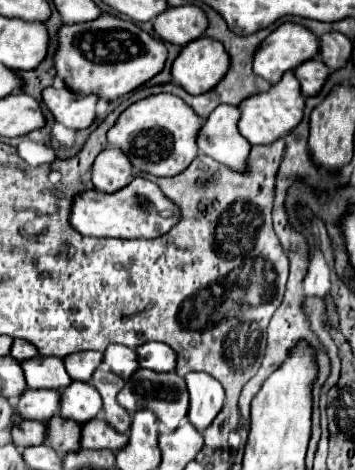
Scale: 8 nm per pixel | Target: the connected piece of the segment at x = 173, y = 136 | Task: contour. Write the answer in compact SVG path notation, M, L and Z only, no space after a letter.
M155 94L129 106L107 132L107 140L109 146L119 146L129 156L135 170L153 176L177 176L199 156L199 130L201 118L179 96Z

